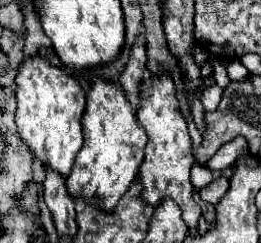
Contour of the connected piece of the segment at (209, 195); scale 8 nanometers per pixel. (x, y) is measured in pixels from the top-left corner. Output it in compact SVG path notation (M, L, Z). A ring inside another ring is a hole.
M216 178L216 180L212 180L208 186L204 186L204 188L200 188L200 198L204 200L204 202L210 202L210 204L218 204L218 200L228 192L228 182L220 182L220 178Z

